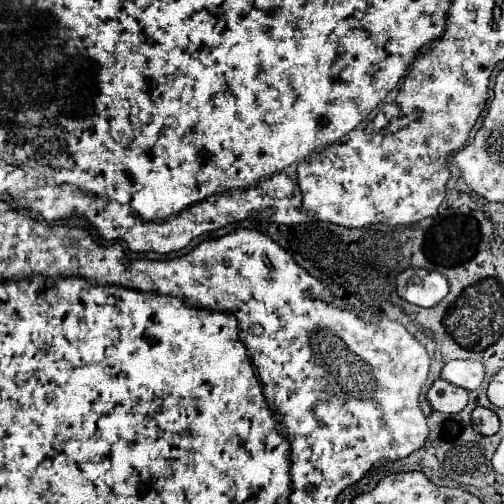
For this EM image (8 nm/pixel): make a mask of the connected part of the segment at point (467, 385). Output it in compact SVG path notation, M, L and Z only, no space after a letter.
M449 361L443 371L441 377L457 387L463 387L467 391L475 391L481 387L483 379L485 379L485 365L479 361Z

